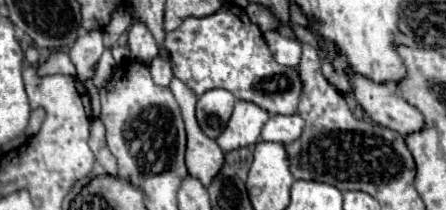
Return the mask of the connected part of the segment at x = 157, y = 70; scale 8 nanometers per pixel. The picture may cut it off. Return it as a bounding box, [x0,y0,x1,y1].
[150,57,172,87]

